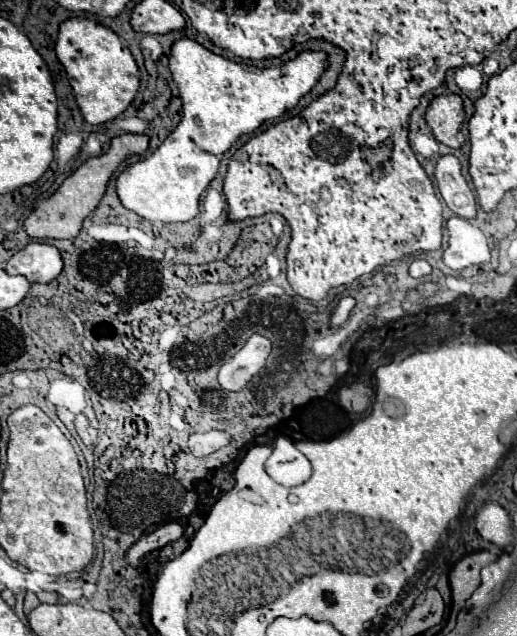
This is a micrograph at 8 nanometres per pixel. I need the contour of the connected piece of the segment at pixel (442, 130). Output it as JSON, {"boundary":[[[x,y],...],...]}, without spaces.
{"boundary":[[[457,94],[435,96],[425,112],[425,122],[431,128],[433,136],[451,148],[459,148],[455,136],[463,124],[463,118],[463,102]]]}

